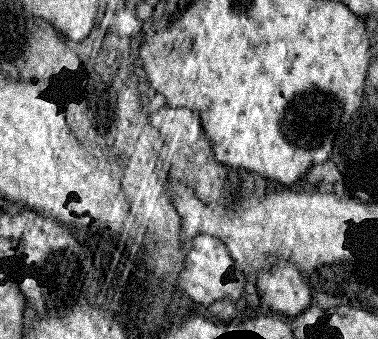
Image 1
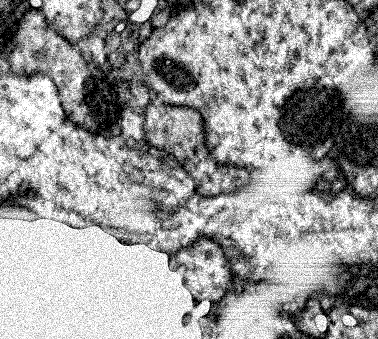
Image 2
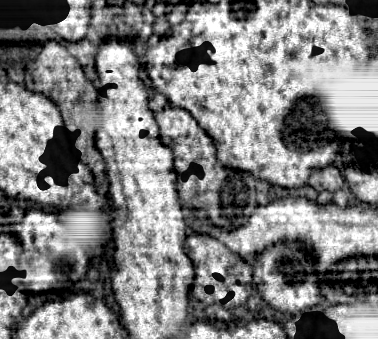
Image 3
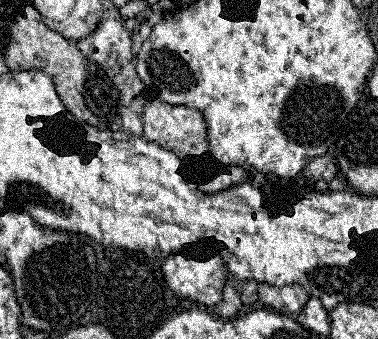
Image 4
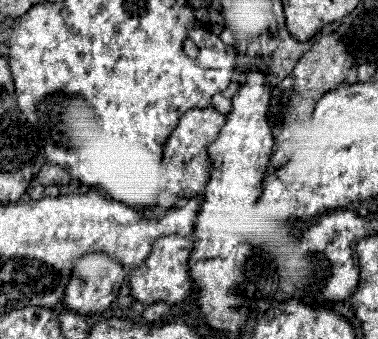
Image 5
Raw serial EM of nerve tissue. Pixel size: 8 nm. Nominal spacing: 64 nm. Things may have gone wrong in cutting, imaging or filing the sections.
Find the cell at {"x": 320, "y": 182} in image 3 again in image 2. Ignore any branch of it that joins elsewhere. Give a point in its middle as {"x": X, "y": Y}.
{"x": 327, "y": 169}

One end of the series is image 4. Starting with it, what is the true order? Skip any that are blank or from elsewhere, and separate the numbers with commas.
4, 2, 1, 5, 3

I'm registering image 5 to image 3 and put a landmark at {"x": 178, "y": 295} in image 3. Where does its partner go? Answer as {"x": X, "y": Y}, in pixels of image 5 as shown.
{"x": 199, "y": 295}

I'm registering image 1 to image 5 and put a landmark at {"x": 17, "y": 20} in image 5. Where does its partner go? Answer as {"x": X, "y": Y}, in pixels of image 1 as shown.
{"x": 360, "y": 20}

